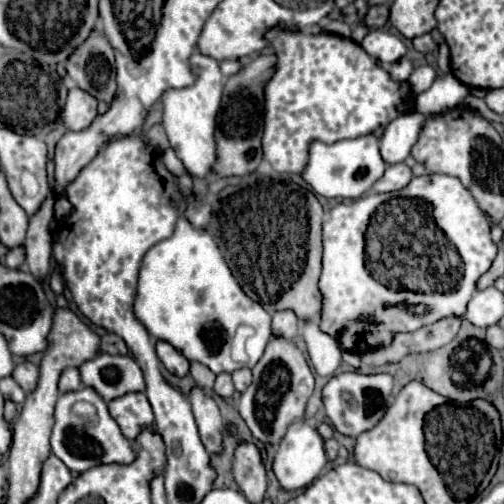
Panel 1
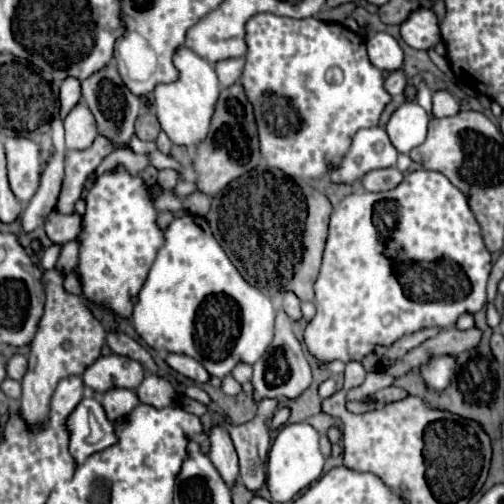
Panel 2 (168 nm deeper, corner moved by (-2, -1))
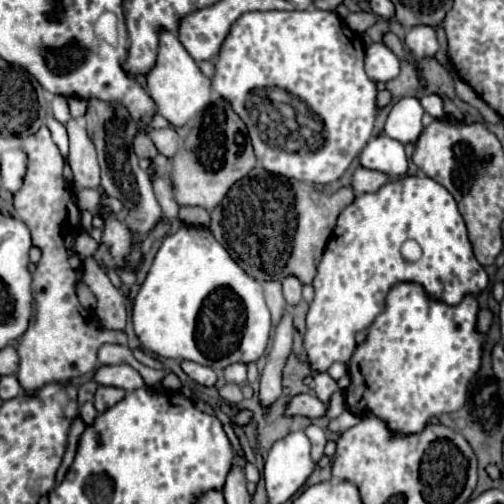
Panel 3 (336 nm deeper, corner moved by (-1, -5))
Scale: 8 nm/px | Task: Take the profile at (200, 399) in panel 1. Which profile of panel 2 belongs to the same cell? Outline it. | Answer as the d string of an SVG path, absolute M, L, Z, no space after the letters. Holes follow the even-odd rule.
M215 425L209 431L209 441L211 441L211 451L209 459L227 483L229 489L235 487L237 477L239 477L239 461L237 461L237 451L233 447L233 441L223 425Z

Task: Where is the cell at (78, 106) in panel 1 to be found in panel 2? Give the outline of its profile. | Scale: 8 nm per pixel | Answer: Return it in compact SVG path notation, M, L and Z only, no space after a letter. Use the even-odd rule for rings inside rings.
M81 101L67 117L65 117L65 141L67 149L89 149L97 137L95 117L89 113L89 107Z

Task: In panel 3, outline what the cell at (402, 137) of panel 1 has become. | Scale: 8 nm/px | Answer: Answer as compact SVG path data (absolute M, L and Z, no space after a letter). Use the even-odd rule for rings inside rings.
M416 97L400 99L392 109L384 125L384 133L402 145L414 143L422 133L422 105Z

